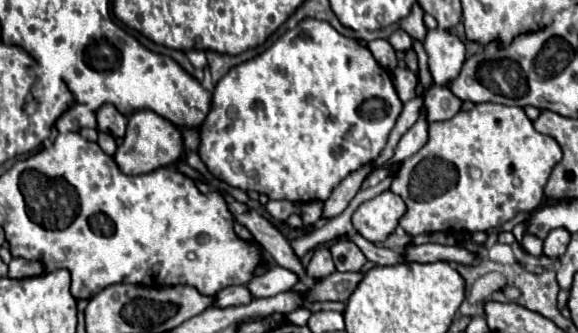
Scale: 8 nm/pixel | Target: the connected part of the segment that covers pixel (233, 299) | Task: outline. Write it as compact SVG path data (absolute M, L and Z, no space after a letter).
M247 285L239 287L227 287L215 295L217 307L229 307L229 305L247 305L253 301L251 291L247 291Z

